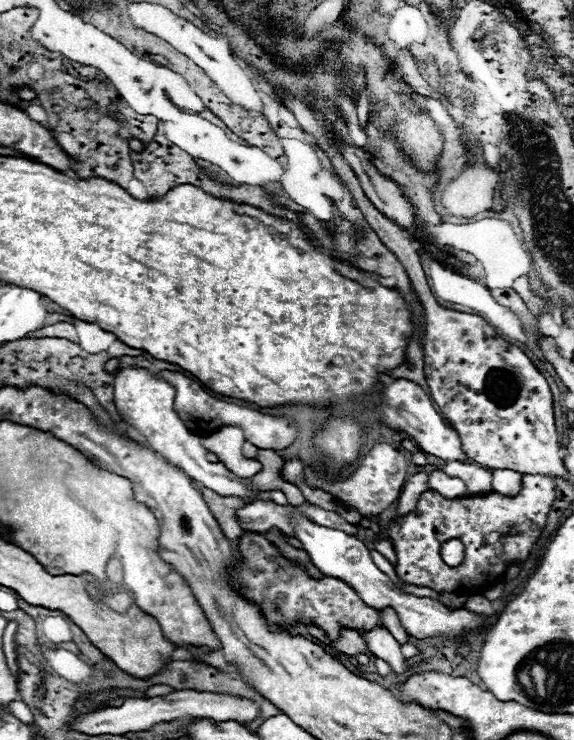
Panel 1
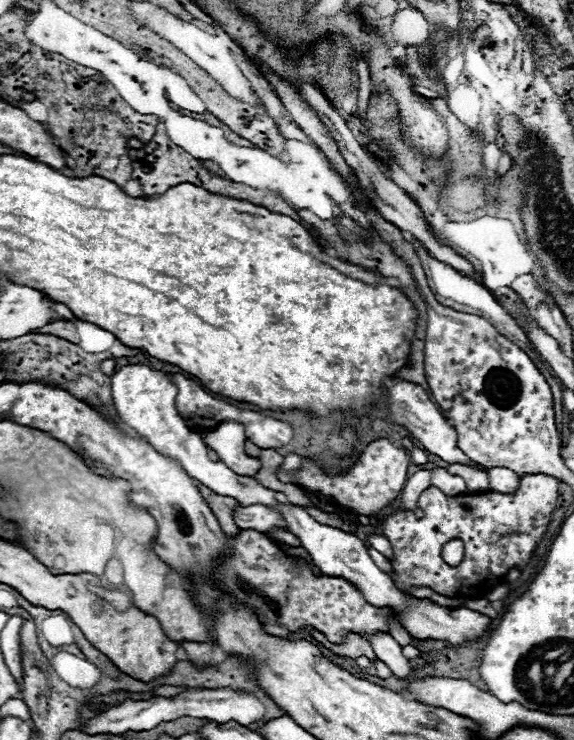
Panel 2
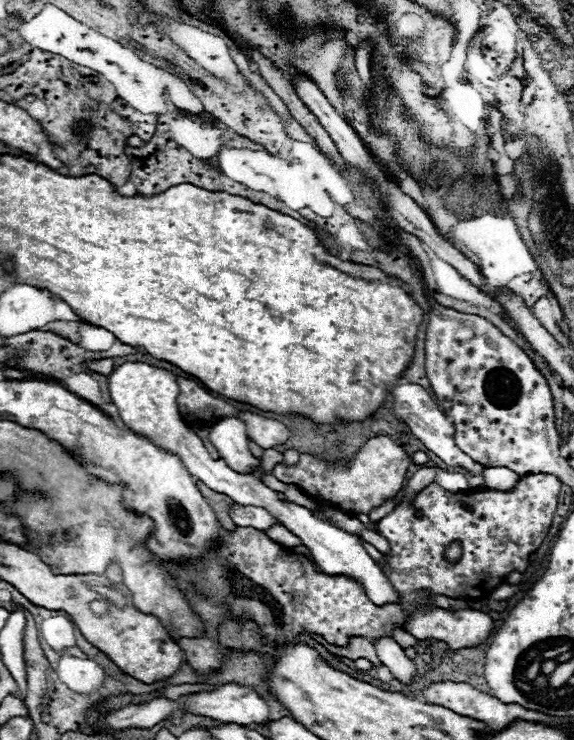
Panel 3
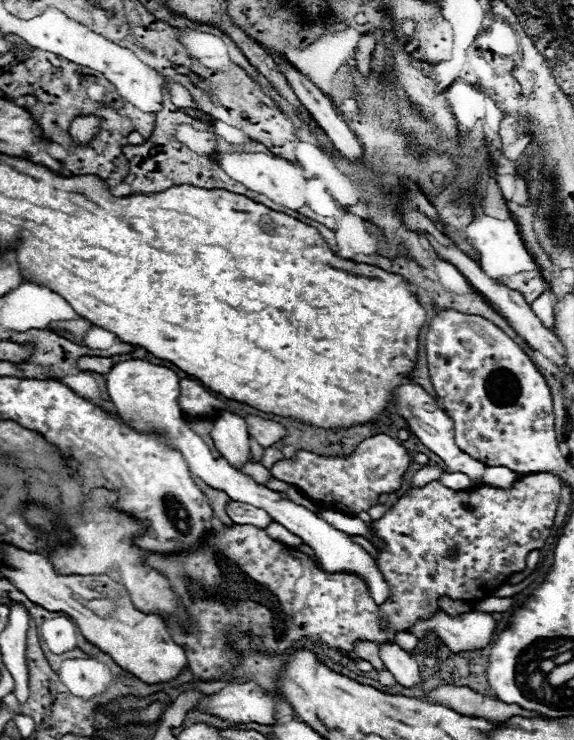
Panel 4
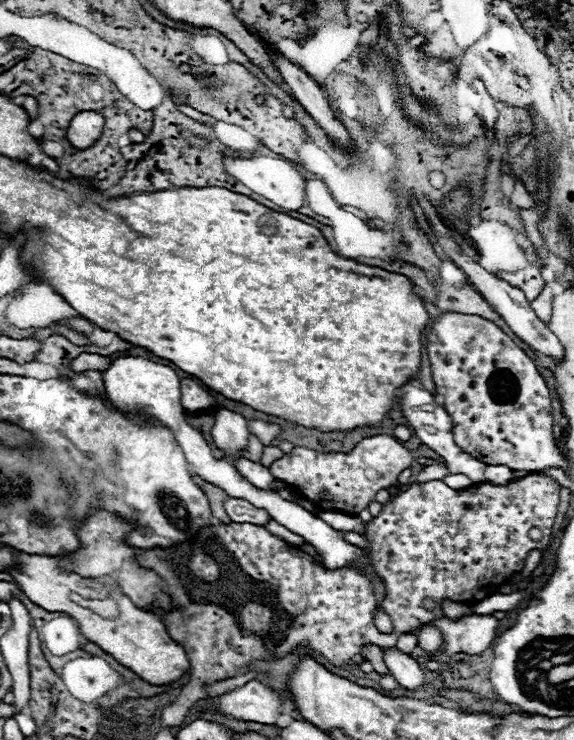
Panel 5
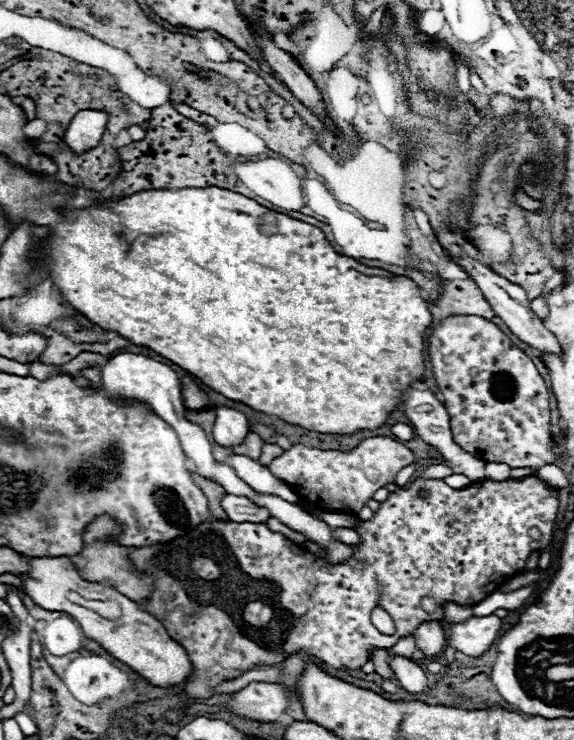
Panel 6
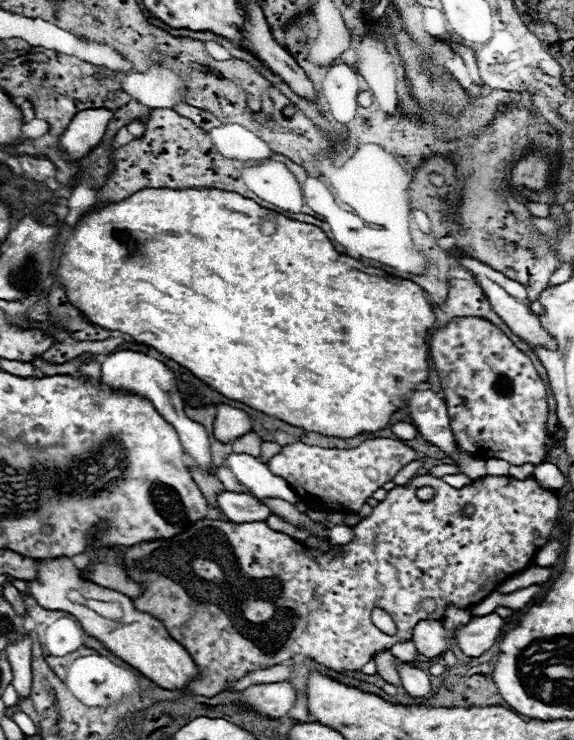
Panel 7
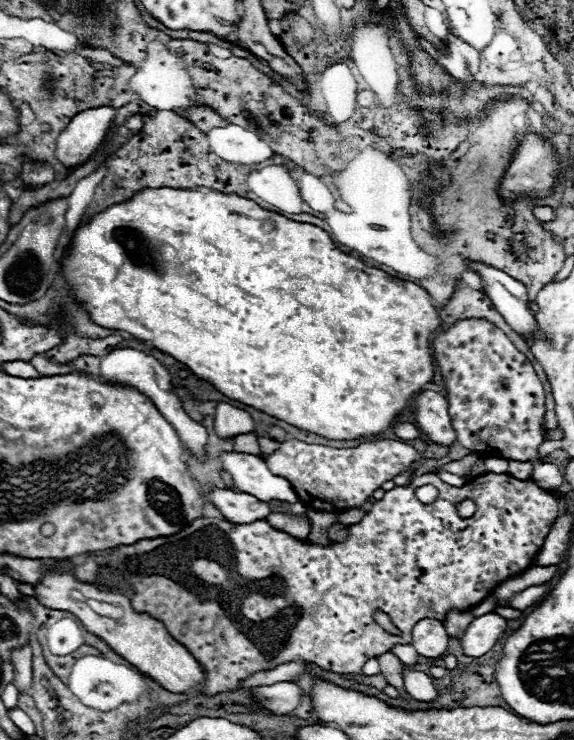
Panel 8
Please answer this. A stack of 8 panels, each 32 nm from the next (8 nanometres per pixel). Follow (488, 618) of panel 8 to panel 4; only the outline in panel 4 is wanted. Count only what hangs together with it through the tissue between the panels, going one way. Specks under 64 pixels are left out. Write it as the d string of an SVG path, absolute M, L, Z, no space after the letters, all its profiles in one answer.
M438 610L432 618L418 618L408 632L412 632L416 638L422 638L428 630L432 630L442 642L446 642L450 652L462 652L488 646L494 628L496 620L484 612L470 610L458 616L450 616L444 610Z

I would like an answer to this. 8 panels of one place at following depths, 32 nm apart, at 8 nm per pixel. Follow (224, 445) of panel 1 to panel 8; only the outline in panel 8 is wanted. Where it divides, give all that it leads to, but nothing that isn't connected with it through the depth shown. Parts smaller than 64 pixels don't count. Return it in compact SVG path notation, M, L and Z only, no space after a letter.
M218 402L214 418L216 418L214 432L216 432L216 436L220 436L224 440L236 438L238 434L248 434L254 430L252 416L240 408L226 404L226 402Z

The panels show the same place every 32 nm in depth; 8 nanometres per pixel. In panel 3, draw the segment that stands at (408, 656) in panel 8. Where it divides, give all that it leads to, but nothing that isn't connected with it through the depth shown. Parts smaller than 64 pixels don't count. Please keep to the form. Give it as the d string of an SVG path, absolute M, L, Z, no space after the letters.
M394 628L392 630L392 638L402 646L402 648L408 648L408 646L416 646L416 638L412 634L408 634L404 628Z

